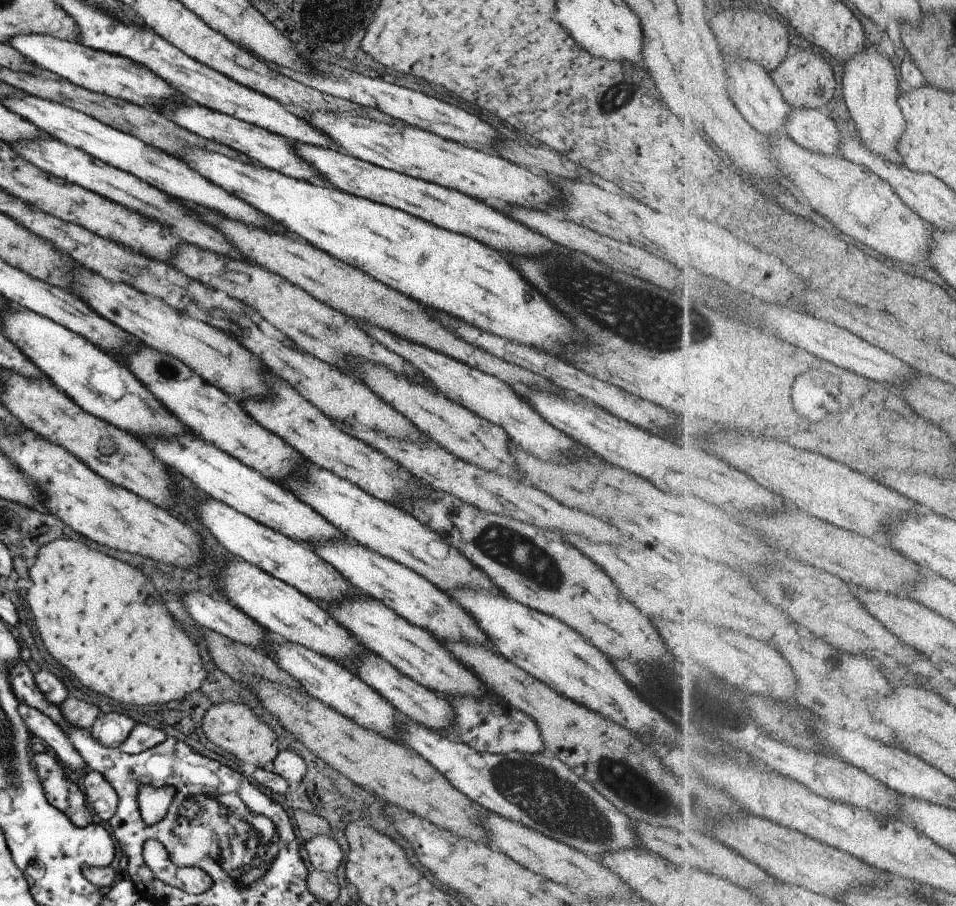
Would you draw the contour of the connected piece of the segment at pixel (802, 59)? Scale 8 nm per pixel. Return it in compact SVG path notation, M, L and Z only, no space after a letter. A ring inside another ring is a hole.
M797 50L771 72L791 107L825 109L835 96L835 74L831 64L815 50Z

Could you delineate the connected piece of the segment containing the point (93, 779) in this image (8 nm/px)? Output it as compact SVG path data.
M90 771L83 776L84 797L94 821L105 823L115 814L118 803L113 787L98 773Z

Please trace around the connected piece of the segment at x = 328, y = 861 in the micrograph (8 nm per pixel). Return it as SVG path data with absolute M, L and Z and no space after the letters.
M314 834L305 841L307 860L315 870L333 872L337 868L343 854L339 844L333 838L322 834Z

